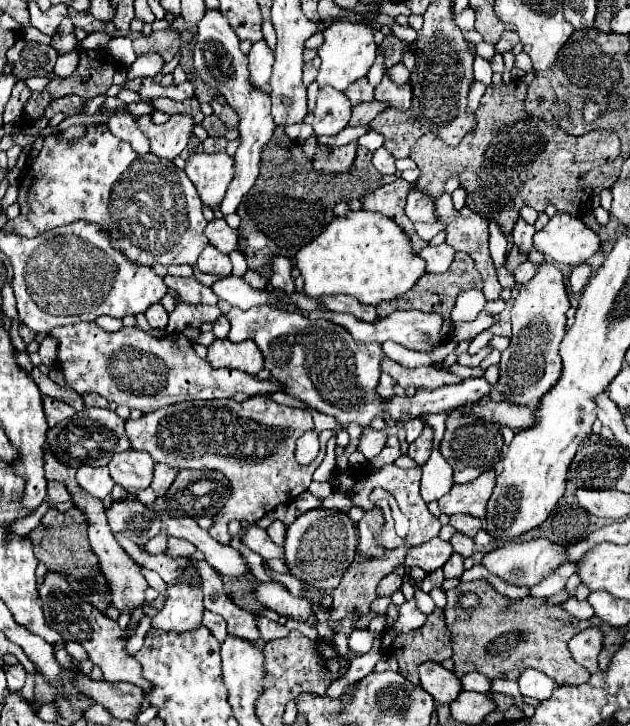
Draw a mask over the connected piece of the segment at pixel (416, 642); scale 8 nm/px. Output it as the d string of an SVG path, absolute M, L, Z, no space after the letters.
M436 608L422 628L408 634L398 634L392 640L388 654L398 660L400 674L404 678L408 678L412 684L420 684L416 668L422 662L442 664L444 660L452 658L450 632L444 624L444 612Z

